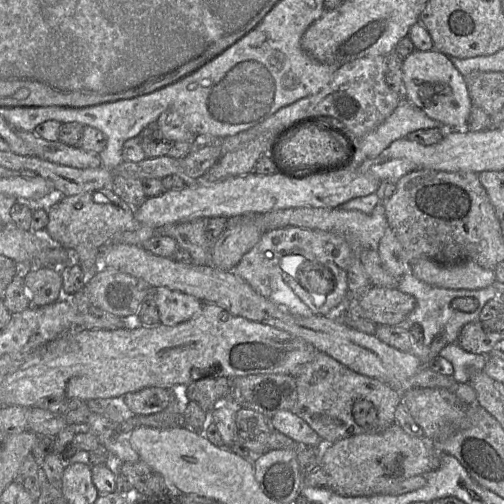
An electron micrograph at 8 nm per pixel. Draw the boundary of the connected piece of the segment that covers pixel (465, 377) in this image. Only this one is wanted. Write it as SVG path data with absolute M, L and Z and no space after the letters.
M457 341L446 345L439 355L448 360L454 369L452 377L457 383L468 383L474 371L483 370L488 356L465 351Z

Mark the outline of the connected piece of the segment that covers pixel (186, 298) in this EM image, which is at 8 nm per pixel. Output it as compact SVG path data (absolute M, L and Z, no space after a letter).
M167 287L155 289L155 303L160 324L175 326L197 315L203 303L192 295Z

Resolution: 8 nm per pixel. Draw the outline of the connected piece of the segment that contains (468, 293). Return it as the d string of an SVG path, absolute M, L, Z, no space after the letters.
M404 273L399 277L397 288L399 291L413 296L416 300L414 309L408 314L403 322L403 325L408 329L410 326L417 324L423 330L423 344L426 346L431 345L433 339L444 331L446 324L456 316L456 310L451 307L451 302L456 298L473 298L478 301L478 308L481 310L489 301L498 299L499 291L494 287L489 286L478 290L466 290L466 289L446 289L431 286L412 273Z

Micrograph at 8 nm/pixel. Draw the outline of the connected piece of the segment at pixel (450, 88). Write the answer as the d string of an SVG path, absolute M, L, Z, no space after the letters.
M415 50L404 58L402 79L406 89L404 101L418 107L448 131L467 131L472 101L465 77L454 67L447 56L437 50Z

